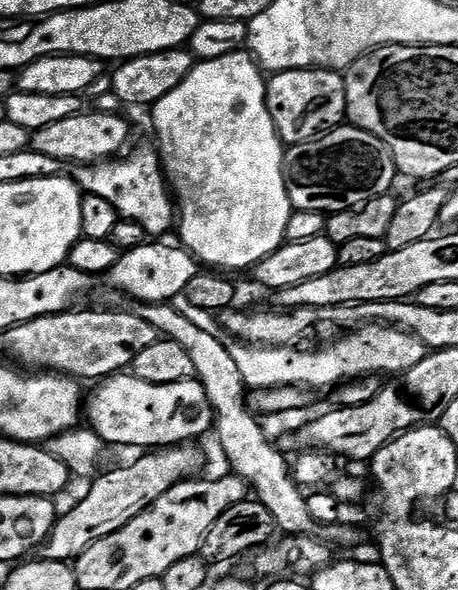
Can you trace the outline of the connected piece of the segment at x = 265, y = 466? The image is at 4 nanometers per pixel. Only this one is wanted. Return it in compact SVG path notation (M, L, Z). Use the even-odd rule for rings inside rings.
M137 303L134 311L150 326L156 328L157 333L163 334L167 339L178 342L186 354L190 354L190 362L194 362L195 379L199 380L202 390L214 413L214 433L224 456L233 473L239 476L254 493L255 499L270 510L270 518L274 518L277 529L284 536L314 536L326 544L339 546L339 544L352 544L356 540L356 532L347 522L339 524L319 524L310 518L308 501L301 485L297 484L290 475L290 464L286 461L285 453L281 452L275 443L268 441L264 428L254 415L242 375L237 369L227 343L220 341L212 332L207 332L200 324L195 324L188 316L183 316L178 309L172 308L171 303L142 304Z

